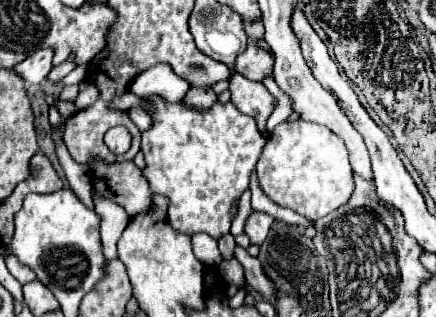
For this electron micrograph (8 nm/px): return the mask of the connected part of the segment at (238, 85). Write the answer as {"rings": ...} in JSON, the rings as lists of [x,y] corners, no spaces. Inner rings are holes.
{"rings":[[[234,74],[230,78],[230,92],[232,92],[234,106],[242,114],[252,116],[258,124],[258,130],[264,134],[266,120],[274,110],[274,96],[266,90],[266,86],[252,82],[252,80],[246,80],[240,74]]]}

